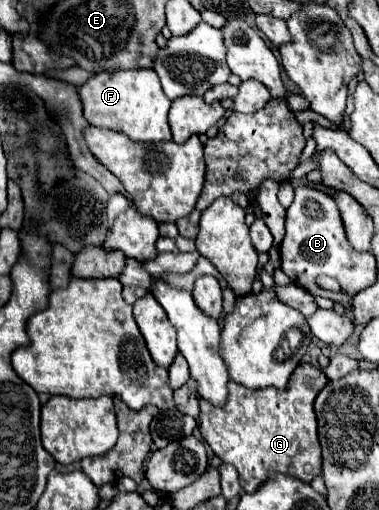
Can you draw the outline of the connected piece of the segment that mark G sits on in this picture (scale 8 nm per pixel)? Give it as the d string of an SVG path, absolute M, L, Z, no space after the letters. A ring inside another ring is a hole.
M300 364L284 390L268 388L254 392L230 380L230 394L222 408L200 398L198 428L202 438L222 462L236 466L244 492L256 492L258 486L270 478L270 472L290 474L306 484L322 474L314 400L326 382L328 378L322 370L312 368L310 364Z

